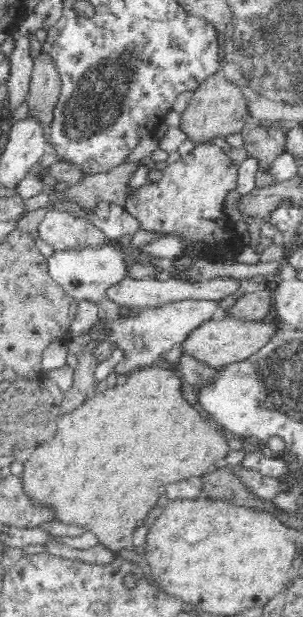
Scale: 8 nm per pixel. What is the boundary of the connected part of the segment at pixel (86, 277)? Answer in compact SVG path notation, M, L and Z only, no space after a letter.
M113 240L66 251L55 250L54 254L47 258L49 274L67 291L67 294L77 302L84 300L93 304L106 298L107 290L111 286L131 278L133 264L135 258L131 254L131 249L123 248L119 242Z

